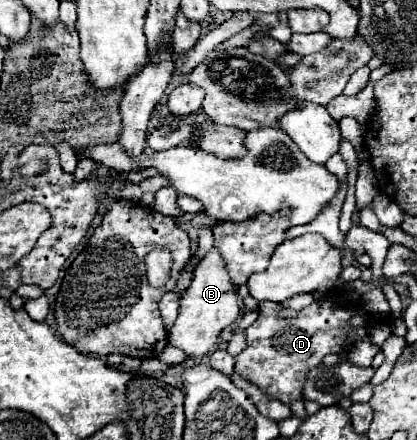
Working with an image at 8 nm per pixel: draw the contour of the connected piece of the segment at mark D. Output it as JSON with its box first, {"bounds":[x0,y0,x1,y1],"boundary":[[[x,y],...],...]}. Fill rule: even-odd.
{"bounds":[234,299,370,405],"boundary":[[[332,299],[314,301],[310,307],[302,309],[296,319],[278,317],[280,309],[282,307],[272,301],[260,303],[260,315],[246,329],[246,349],[236,357],[234,369],[262,391],[288,405],[294,399],[302,399],[306,373],[314,365],[320,365],[324,355],[348,353],[356,341],[368,335],[370,317],[360,307],[340,307]]]}

